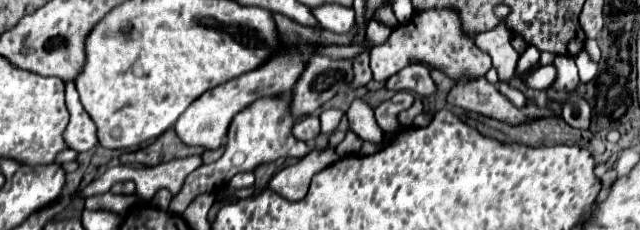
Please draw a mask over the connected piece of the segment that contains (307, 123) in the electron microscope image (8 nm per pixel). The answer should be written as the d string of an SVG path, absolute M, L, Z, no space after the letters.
M306 117L302 121L296 121L292 127L292 135L300 141L310 141L320 133L320 121L318 117Z

